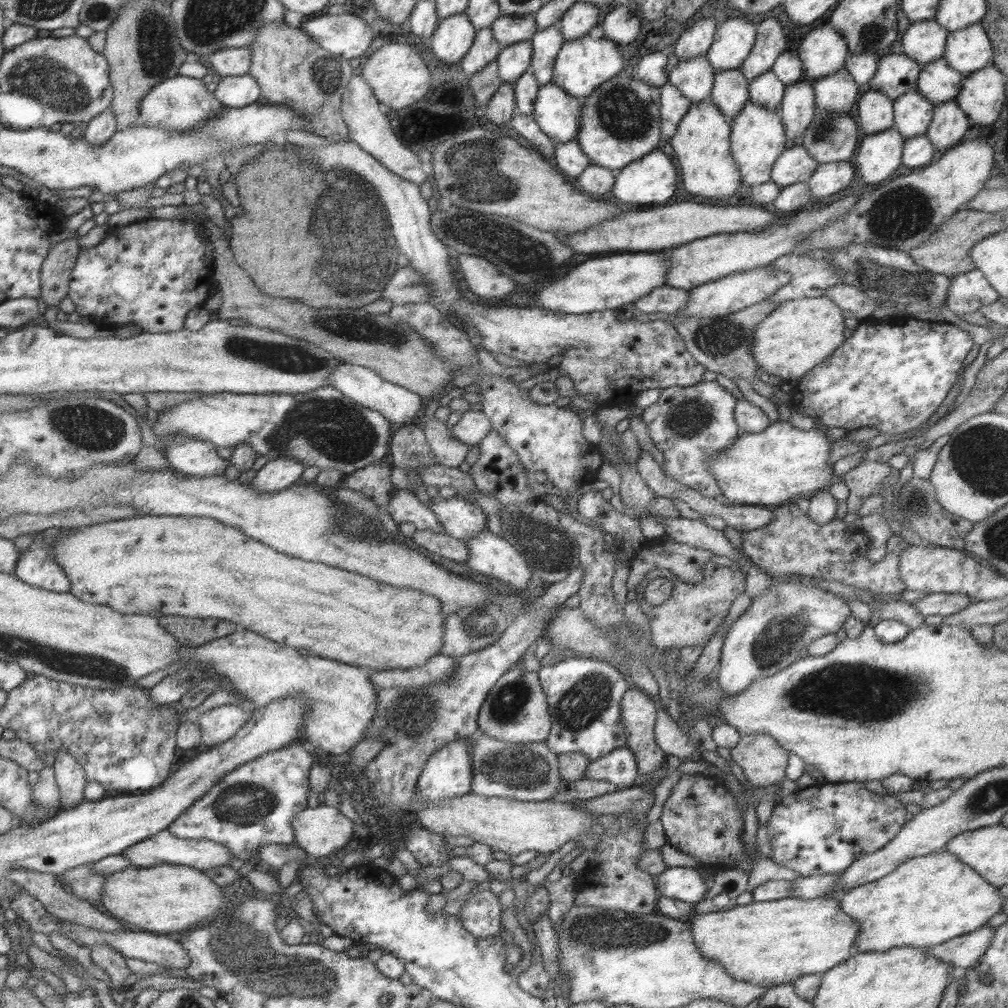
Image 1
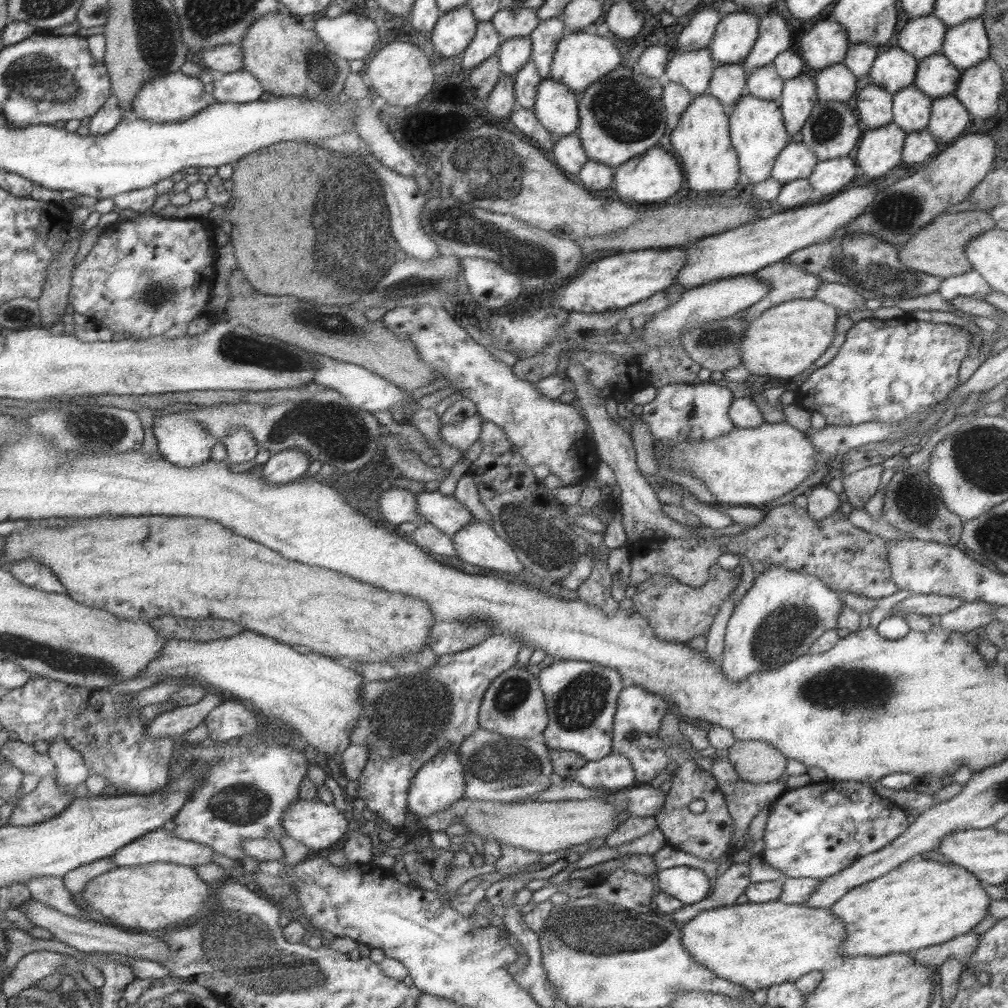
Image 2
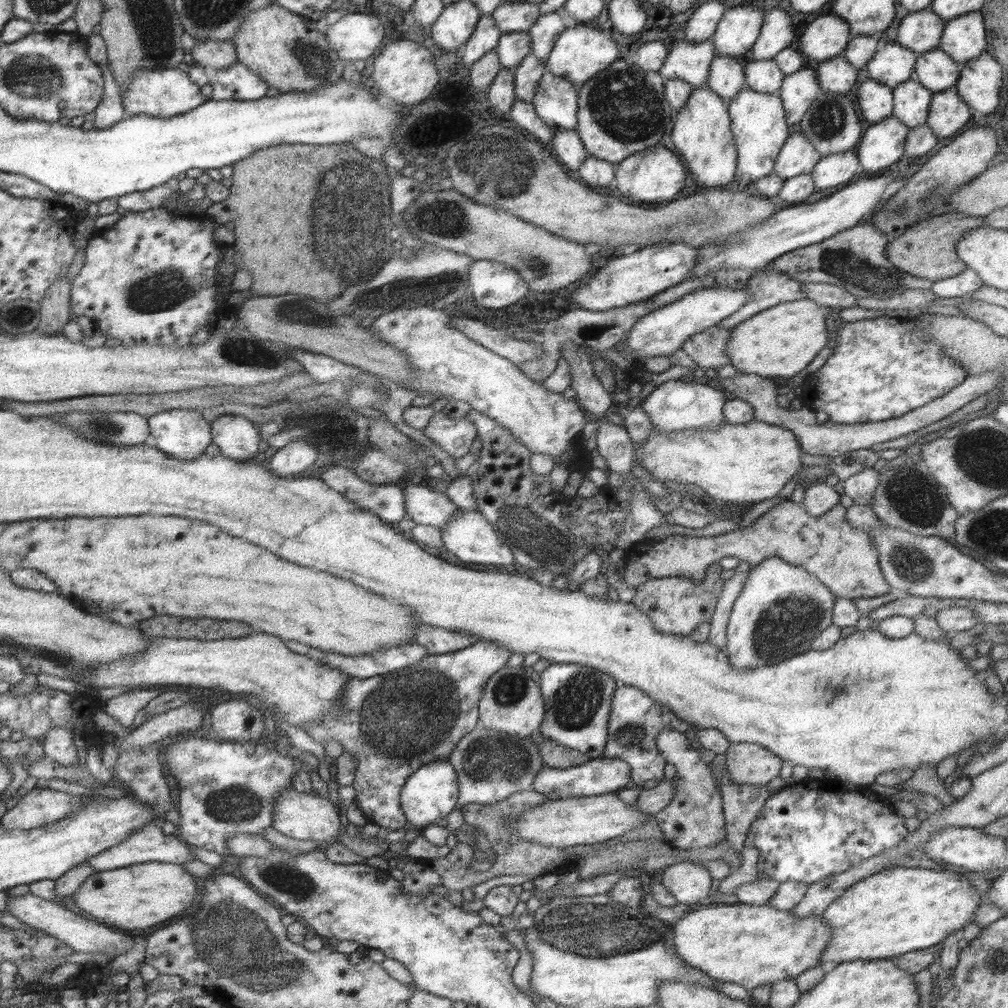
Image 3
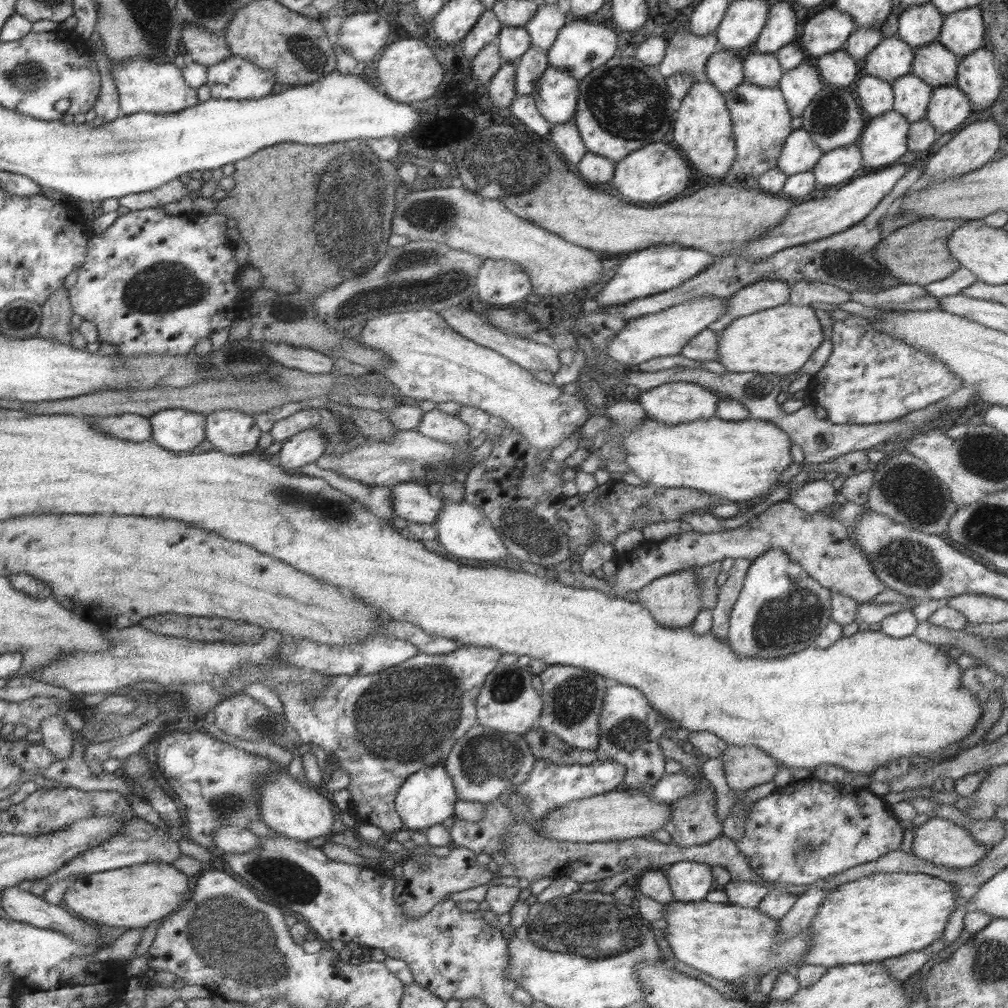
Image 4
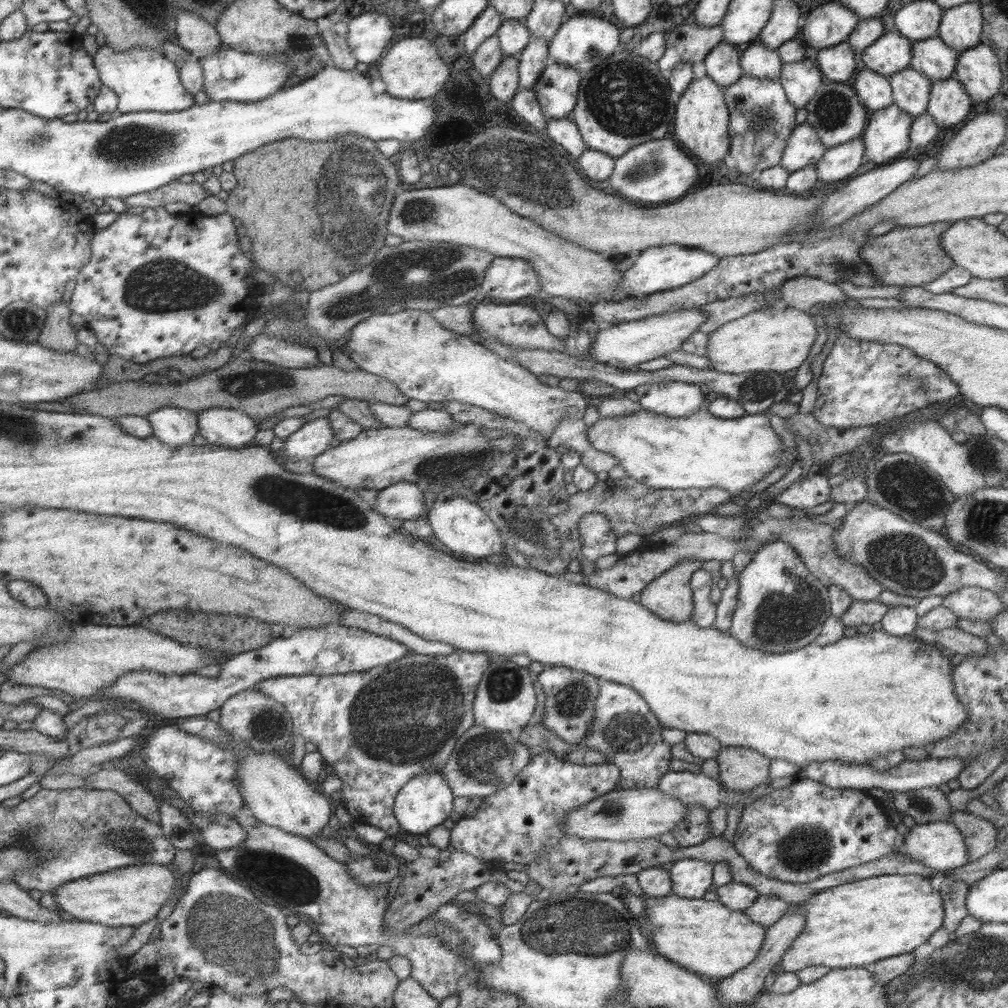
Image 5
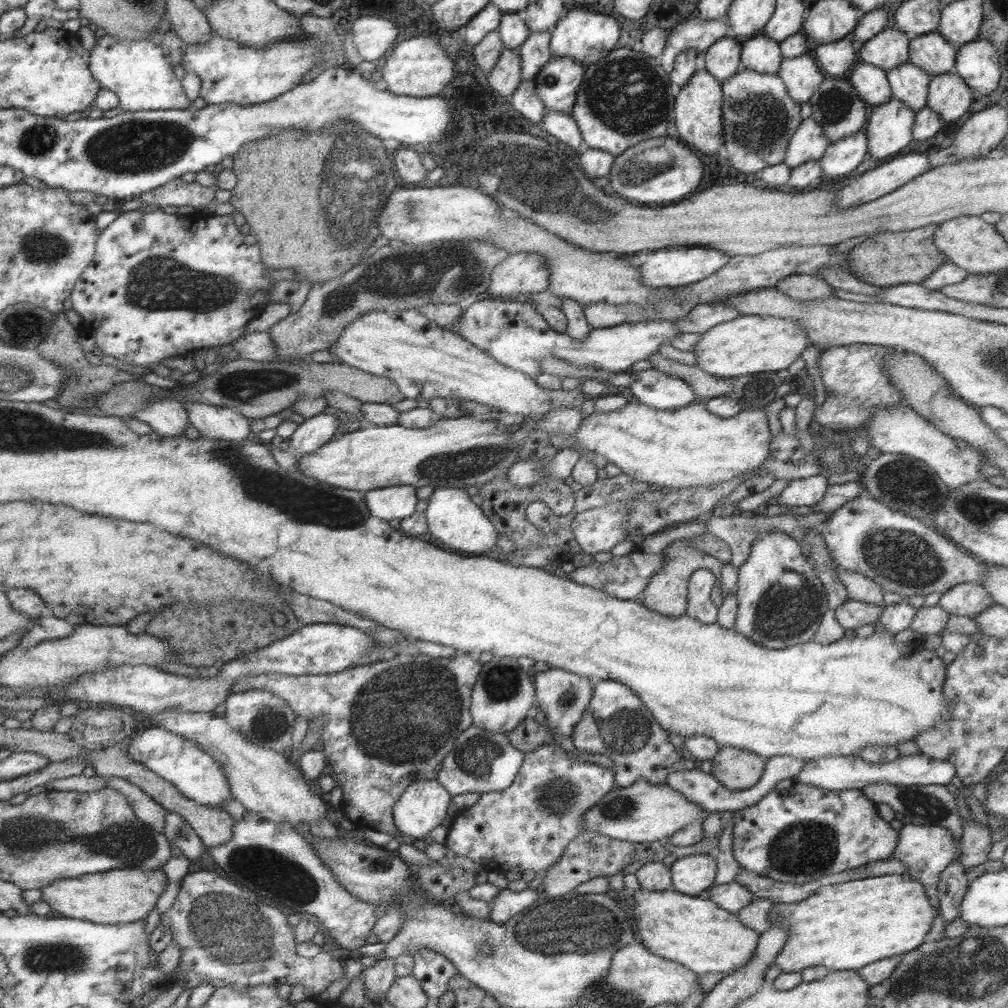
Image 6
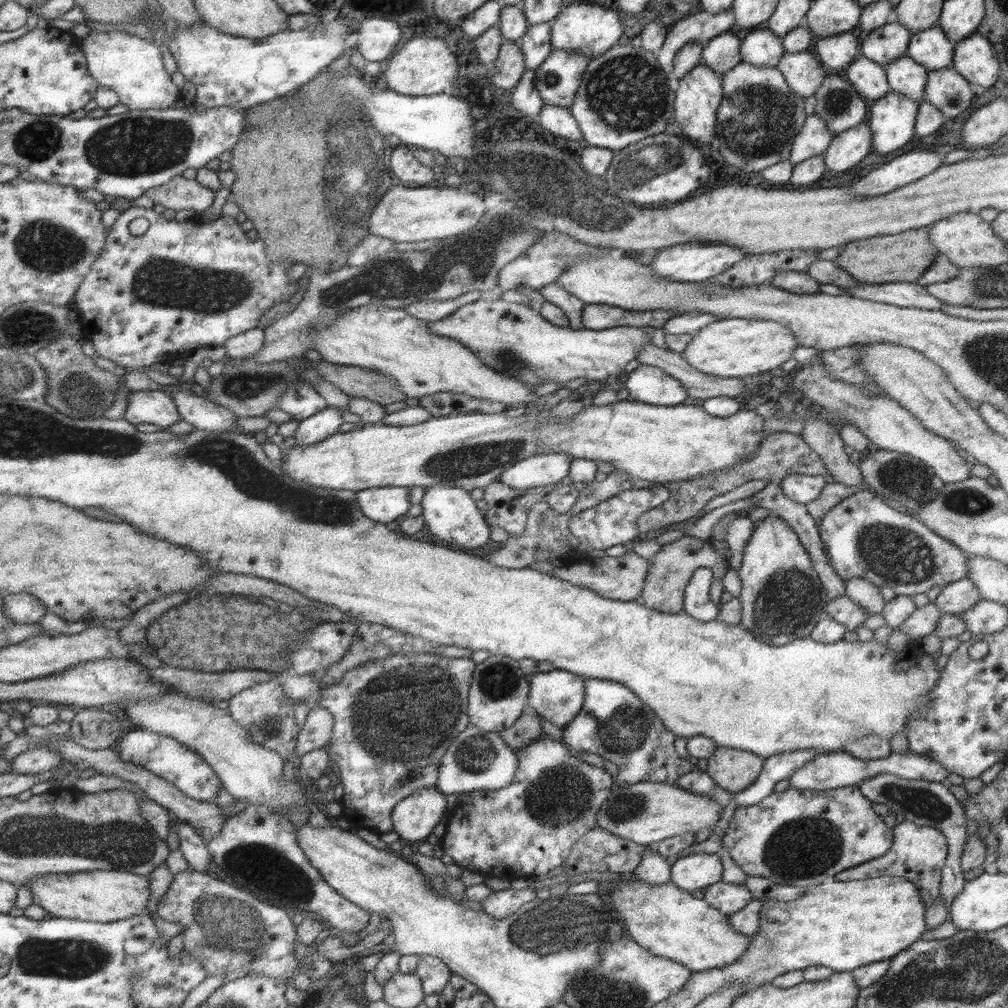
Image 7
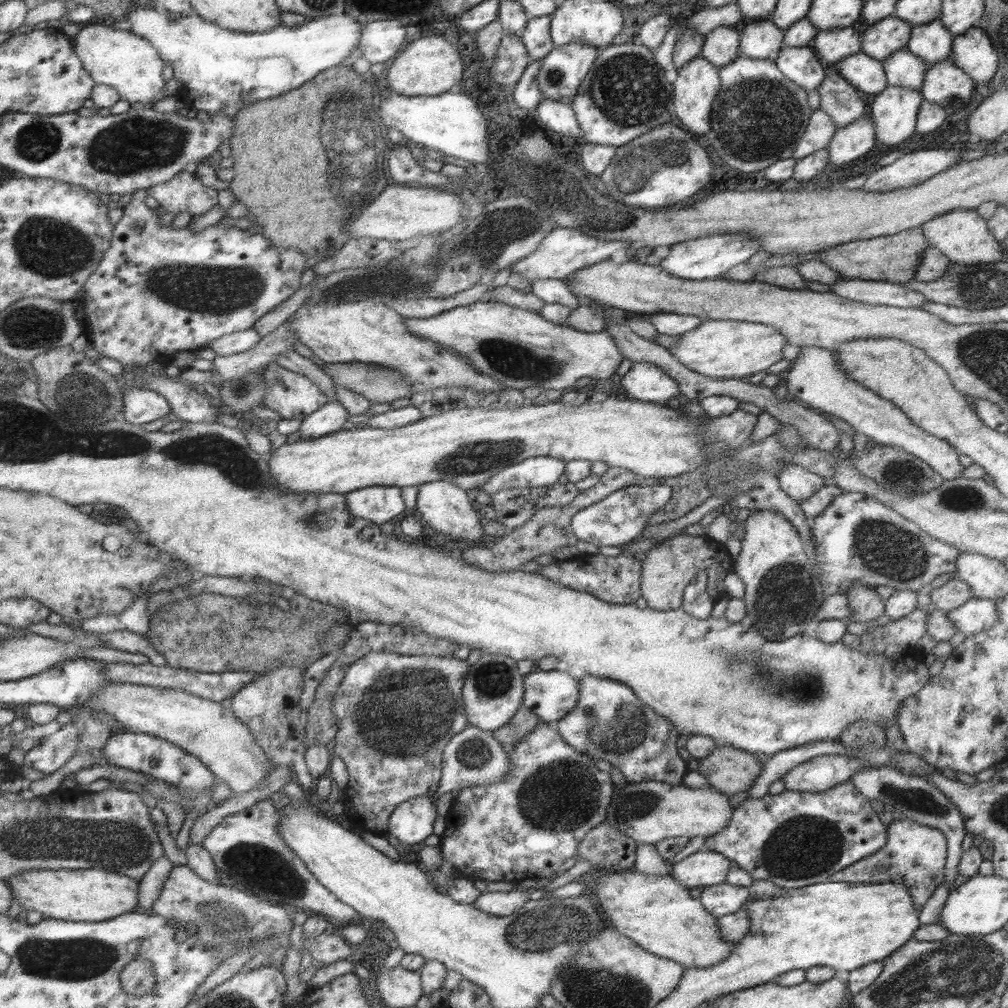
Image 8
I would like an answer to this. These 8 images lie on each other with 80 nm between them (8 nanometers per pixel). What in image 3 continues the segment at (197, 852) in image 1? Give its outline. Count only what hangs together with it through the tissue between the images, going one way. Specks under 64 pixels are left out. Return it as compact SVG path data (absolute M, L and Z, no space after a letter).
M146 824L129 833L123 840L117 844L107 847L104 851L94 854L89 860L83 860L82 864L91 867L94 872L122 868L140 863L170 863L181 865L194 860L185 845L182 845L173 835L163 834L161 829L154 824Z

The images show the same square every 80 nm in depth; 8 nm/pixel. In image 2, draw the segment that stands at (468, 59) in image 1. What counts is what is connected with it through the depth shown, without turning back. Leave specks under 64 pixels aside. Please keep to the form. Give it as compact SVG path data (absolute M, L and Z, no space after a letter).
M490 21L478 22L471 42L465 47L461 58L461 68L471 70L485 58L495 55L502 38L497 34Z

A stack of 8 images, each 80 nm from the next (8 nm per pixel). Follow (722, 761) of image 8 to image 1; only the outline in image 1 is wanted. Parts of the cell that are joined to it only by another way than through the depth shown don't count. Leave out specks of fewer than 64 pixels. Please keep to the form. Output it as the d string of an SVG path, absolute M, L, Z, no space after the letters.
M769 735L740 736L730 756L732 766L750 786L769 787L785 778L789 754Z

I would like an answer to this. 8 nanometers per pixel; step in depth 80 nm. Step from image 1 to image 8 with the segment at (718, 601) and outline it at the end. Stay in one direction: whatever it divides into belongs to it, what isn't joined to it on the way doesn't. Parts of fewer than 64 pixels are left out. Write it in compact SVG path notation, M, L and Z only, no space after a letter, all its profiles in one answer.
M687 533L670 535L646 551L645 558L640 561L641 597L647 602L647 607L655 611L680 609L685 585L689 584L698 572L704 570L707 594L711 599L719 600L727 594L721 584L733 565L734 559L724 544L719 544L705 535L691 536Z

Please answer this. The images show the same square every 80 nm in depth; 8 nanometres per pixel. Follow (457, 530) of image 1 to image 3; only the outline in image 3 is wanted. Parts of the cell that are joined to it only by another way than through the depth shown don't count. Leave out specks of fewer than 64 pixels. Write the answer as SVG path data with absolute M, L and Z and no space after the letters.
M425 483L407 484L402 488L402 493L404 517L415 524L431 525L441 529L457 508L445 493L431 490Z

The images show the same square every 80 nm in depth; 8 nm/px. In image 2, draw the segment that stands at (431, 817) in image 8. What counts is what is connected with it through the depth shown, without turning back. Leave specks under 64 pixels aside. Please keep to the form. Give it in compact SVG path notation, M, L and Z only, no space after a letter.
M455 750L441 751L422 764L410 779L406 792L406 810L422 820L440 810L449 808L456 800L462 798L464 789L463 773Z

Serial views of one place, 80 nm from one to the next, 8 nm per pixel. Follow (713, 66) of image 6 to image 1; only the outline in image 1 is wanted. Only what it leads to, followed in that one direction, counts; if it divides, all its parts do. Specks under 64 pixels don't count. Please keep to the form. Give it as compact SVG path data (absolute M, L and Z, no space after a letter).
M739 69L714 71L709 99L731 122L749 101L748 82Z

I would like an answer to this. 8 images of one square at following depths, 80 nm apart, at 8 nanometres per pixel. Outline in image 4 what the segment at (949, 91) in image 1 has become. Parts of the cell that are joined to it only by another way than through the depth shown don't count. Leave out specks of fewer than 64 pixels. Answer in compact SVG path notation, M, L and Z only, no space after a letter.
M939 40L913 50L910 72L931 88L953 84L958 59Z

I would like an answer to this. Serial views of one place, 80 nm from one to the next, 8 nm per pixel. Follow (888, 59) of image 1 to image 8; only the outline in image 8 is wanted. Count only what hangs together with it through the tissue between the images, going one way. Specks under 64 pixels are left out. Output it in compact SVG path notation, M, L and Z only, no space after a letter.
M886 16L877 22L860 25L860 50L882 61L892 52L905 49L911 27L908 22L896 16Z

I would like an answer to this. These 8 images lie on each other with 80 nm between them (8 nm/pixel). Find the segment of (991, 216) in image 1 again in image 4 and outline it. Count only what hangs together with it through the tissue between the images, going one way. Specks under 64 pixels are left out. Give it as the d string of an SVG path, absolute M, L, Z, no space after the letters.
M923 218L916 222L895 229L887 237L879 239L871 250L871 257L879 263L891 276L903 284L925 286L949 276L960 265L951 257L946 240L961 223L969 220L937 220Z

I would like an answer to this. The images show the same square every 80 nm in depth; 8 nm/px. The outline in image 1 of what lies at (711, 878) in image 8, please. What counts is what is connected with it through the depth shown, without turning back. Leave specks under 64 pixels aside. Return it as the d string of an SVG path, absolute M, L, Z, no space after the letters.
M677 866L666 868L655 876L654 885L661 896L693 904L706 895L709 881L704 880L696 869Z

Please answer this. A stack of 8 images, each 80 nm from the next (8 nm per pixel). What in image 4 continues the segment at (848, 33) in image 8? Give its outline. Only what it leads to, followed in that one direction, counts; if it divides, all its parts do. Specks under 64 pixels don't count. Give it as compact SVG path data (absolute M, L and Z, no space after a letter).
M839 49L829 54L817 57L817 70L823 82L839 88L850 88L851 82L857 76L857 64L846 53Z

